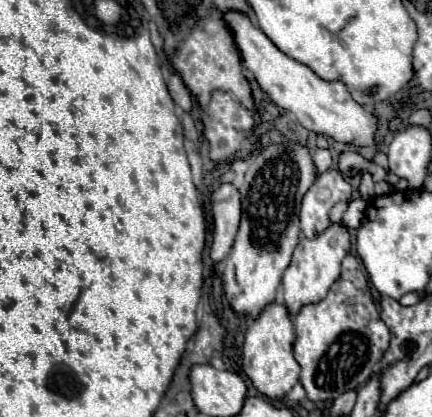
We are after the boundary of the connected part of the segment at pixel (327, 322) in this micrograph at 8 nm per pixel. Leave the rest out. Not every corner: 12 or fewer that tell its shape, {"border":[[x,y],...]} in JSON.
{"border":[[363,262],[293,318],[309,400],[359,390],[389,348]]}

